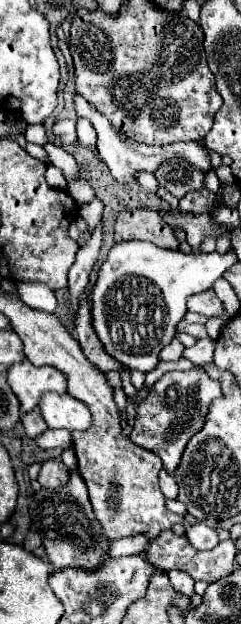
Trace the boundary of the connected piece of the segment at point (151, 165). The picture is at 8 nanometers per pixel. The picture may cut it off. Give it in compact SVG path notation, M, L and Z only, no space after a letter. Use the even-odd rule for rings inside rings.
M75 93L75 111L77 111L77 117L85 117L91 121L93 129L97 131L99 135L99 141L97 141L97 149L99 149L99 157L107 163L111 175L117 179L117 181L125 181L125 183L133 183L135 181L135 173L137 171L155 171L157 165L173 159L173 157L181 157L181 159L187 159L189 163L193 163L195 167L199 167L201 171L209 171L211 163L209 163L209 157L207 157L207 151L203 147L199 147L195 141L191 143L171 143L171 145L165 145L165 147L151 147L151 145L143 145L143 143L137 143L133 139L129 139L129 135L125 137L123 131L117 131L113 125L109 125L109 119L105 119L105 115L101 115L91 103L87 103L87 99L83 99L79 93Z

